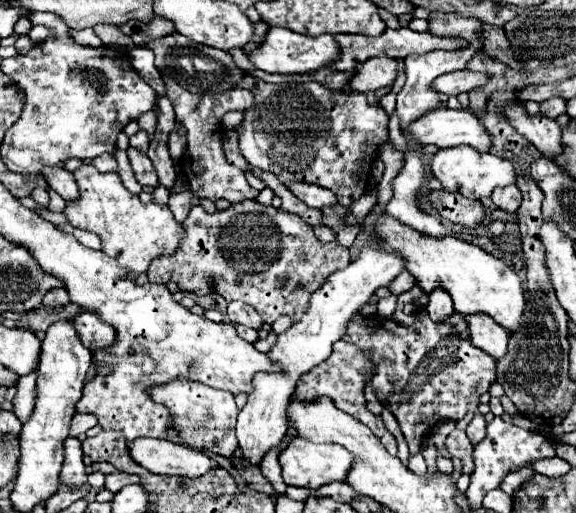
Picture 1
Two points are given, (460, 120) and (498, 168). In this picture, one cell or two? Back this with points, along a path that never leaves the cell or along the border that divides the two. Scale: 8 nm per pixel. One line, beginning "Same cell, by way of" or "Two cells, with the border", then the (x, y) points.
Two cells, with the border (440, 148), (446, 149), (458, 147), (459, 145), (470, 145), (471, 147), (477, 148), (477, 151), (480, 151), (481, 153), (492, 152)

